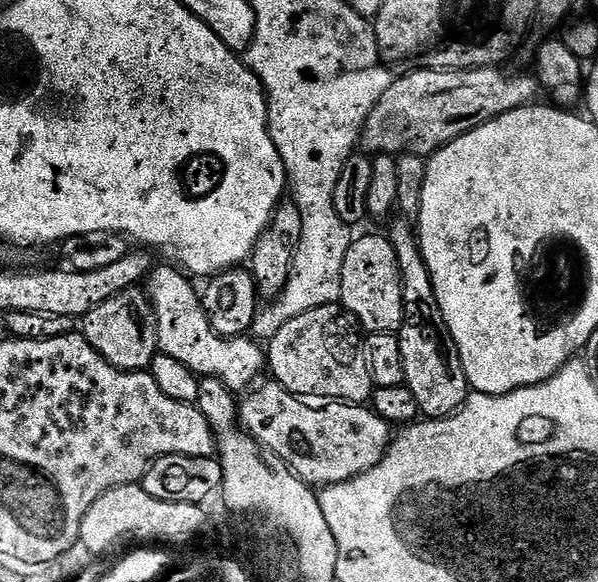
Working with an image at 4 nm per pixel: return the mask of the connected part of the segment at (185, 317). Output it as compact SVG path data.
M156 266L145 281L147 299L155 312L158 351L169 358L177 358L177 362L185 362L200 378L212 376L225 382L231 392L246 393L265 372L264 349L247 336L218 336L203 308L200 293L195 293L191 285L194 283L178 267L167 267L171 268Z

